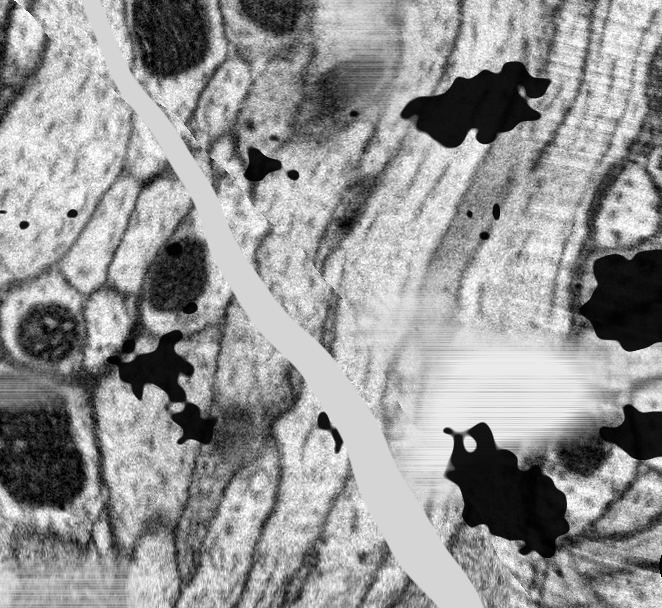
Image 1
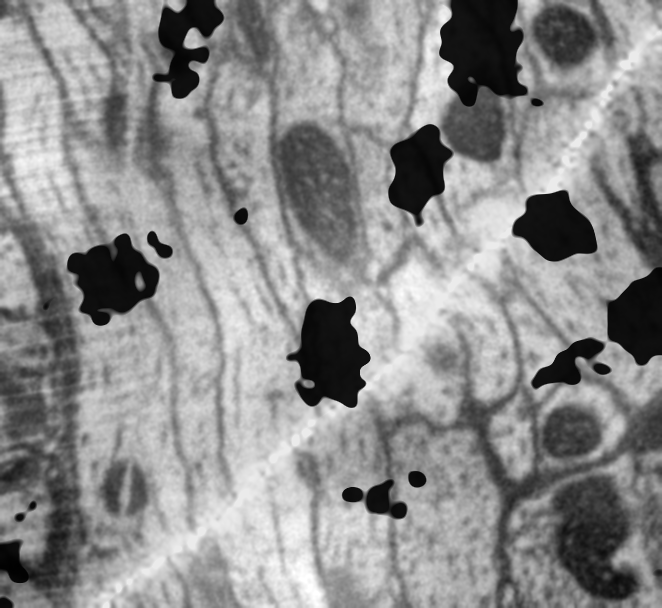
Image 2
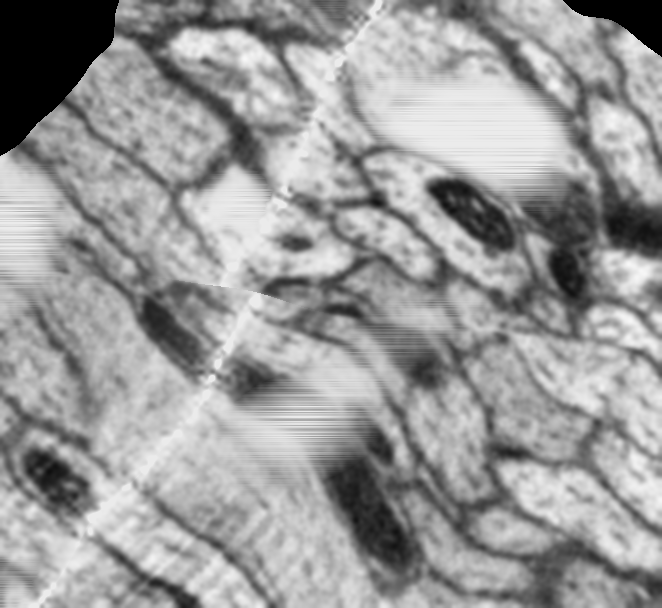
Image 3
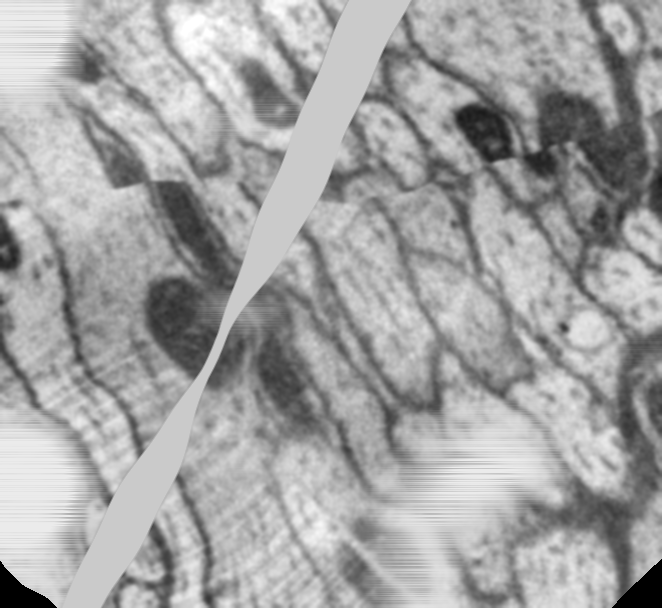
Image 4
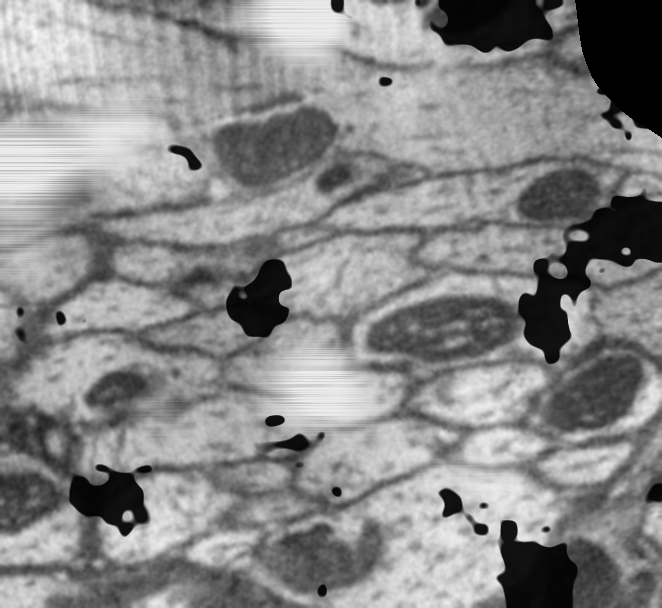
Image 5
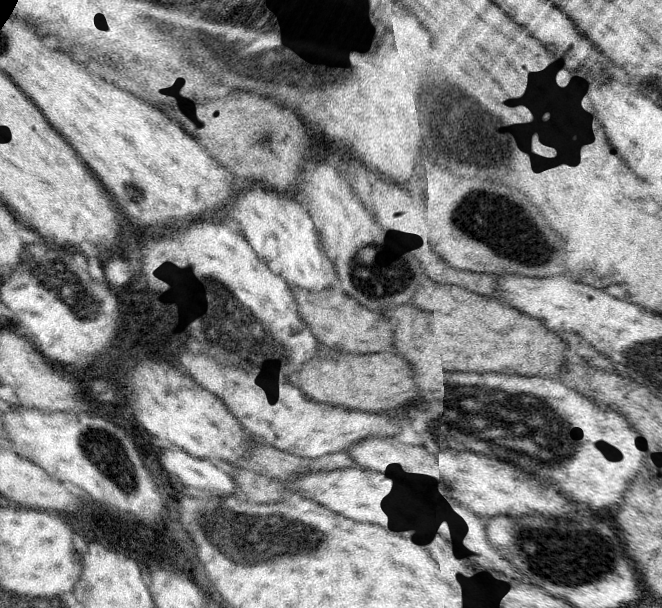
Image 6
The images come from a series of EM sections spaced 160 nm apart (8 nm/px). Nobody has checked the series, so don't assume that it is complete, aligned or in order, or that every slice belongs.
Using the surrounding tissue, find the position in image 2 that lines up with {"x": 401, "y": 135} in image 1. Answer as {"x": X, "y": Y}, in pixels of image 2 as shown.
{"x": 260, "y": 214}

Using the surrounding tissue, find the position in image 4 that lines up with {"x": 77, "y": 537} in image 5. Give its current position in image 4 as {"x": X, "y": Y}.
{"x": 650, "y": 325}

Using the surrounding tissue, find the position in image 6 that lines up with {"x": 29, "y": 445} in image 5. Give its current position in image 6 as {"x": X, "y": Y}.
{"x": 90, "y": 259}

